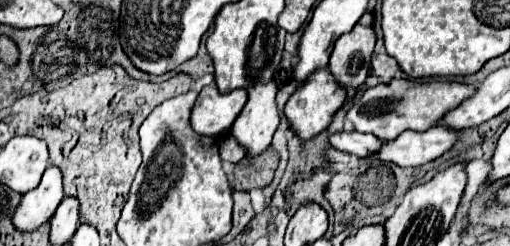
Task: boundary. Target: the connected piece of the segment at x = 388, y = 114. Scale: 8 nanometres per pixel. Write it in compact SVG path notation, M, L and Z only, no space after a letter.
M394 78L388 84L378 84L374 88L368 88L346 116L356 132L370 132L388 142L400 136L404 130L424 132L436 126L450 110L458 108L466 98L474 96L474 92L476 84Z

